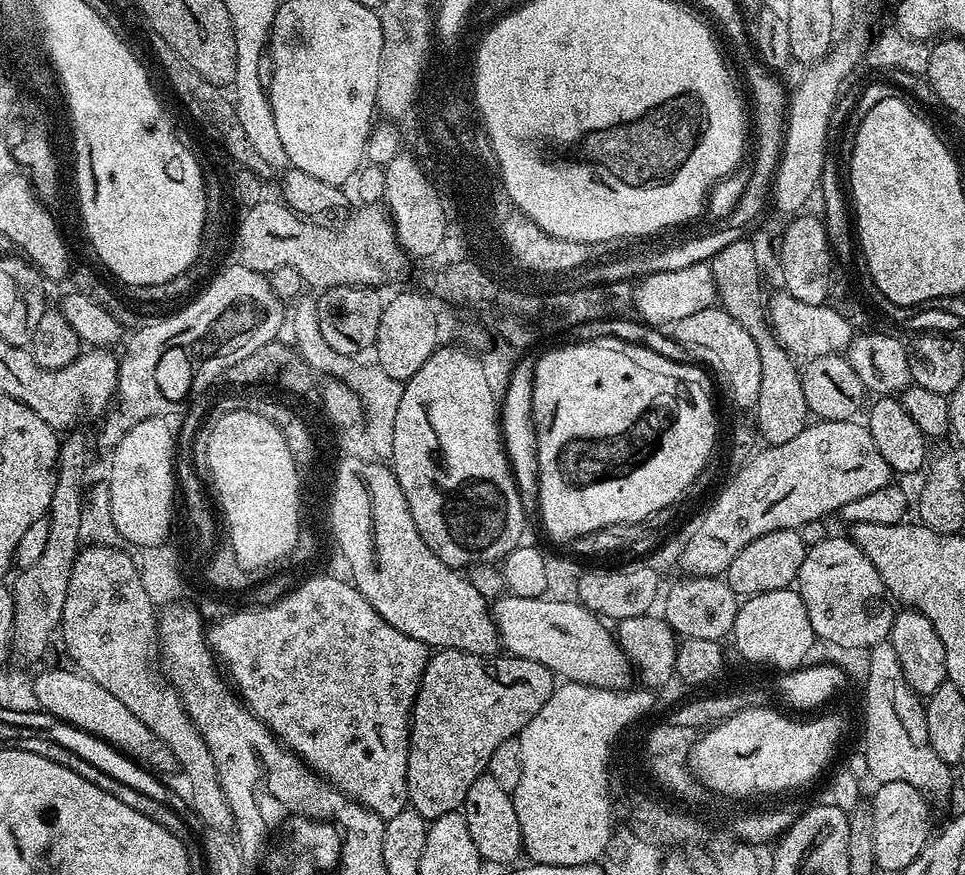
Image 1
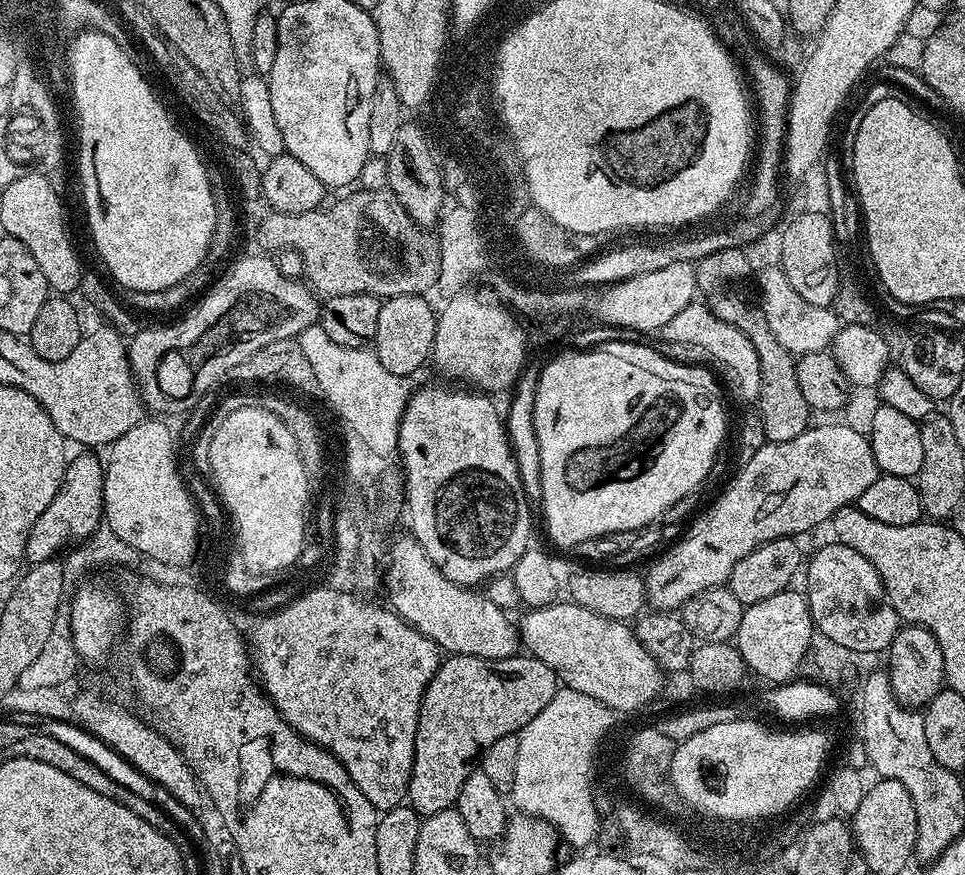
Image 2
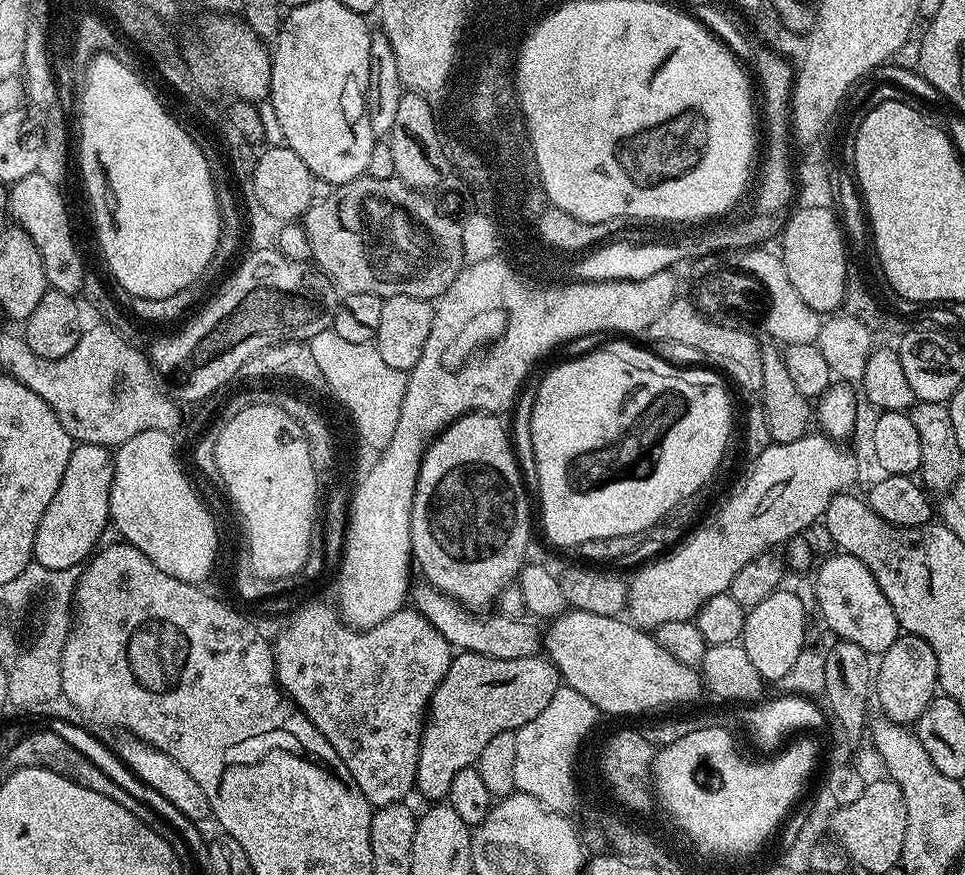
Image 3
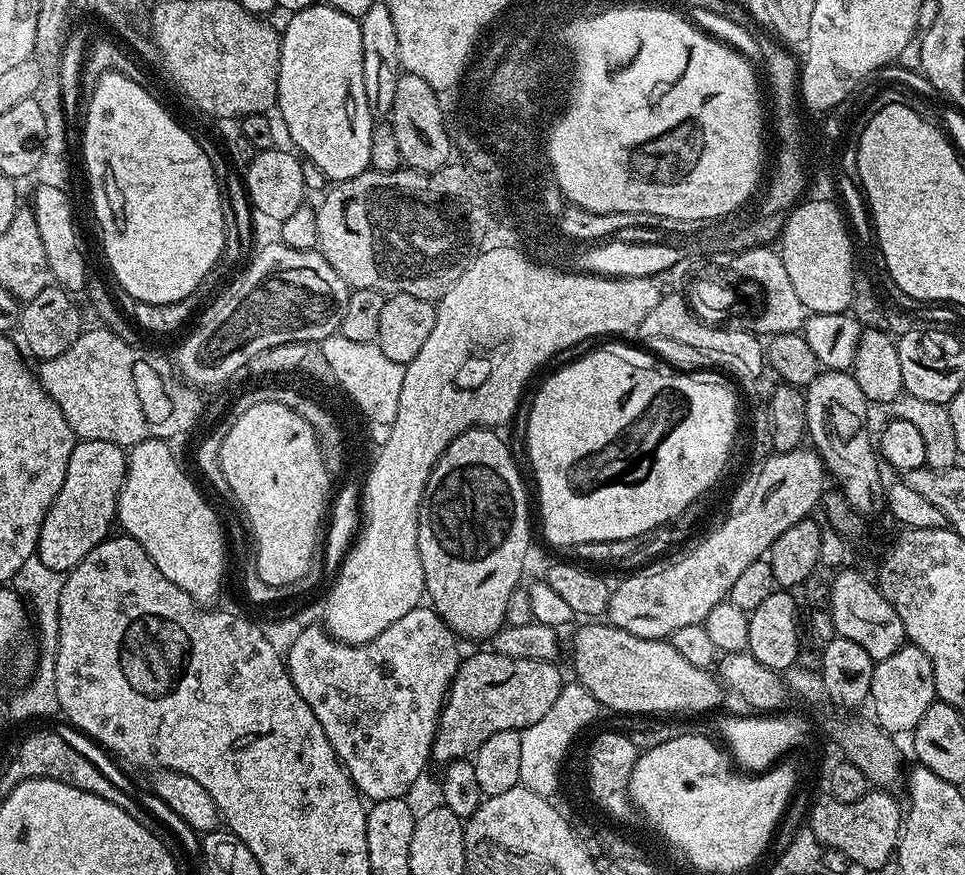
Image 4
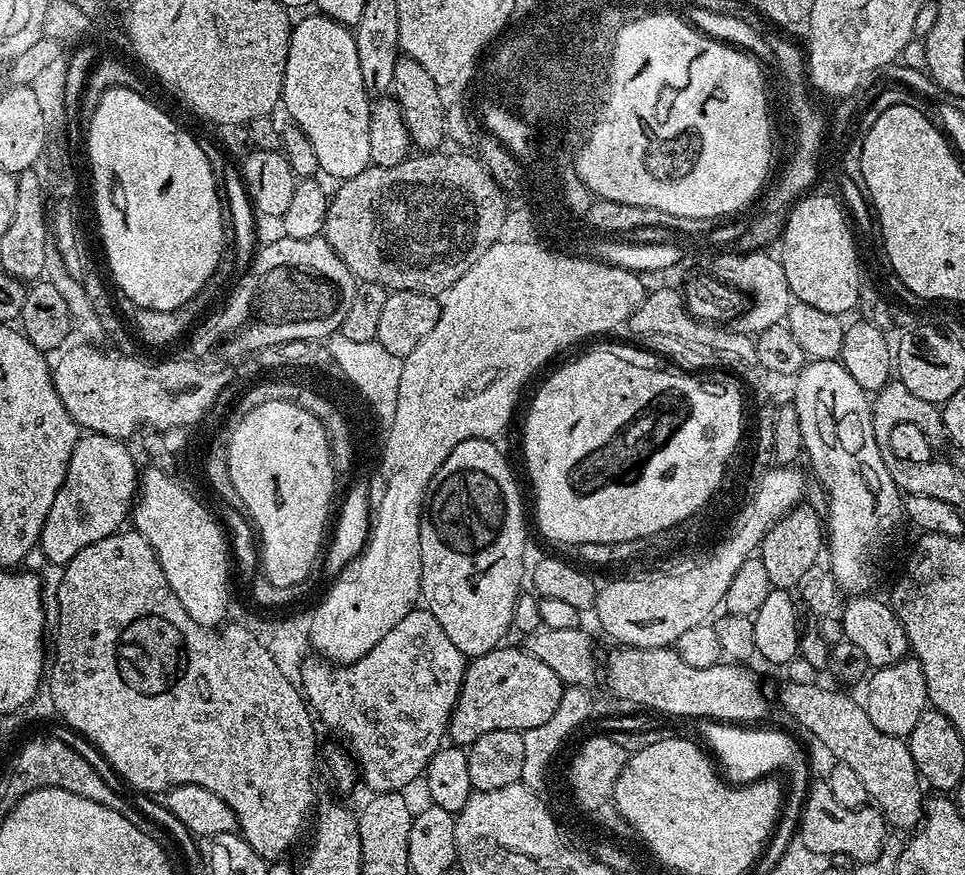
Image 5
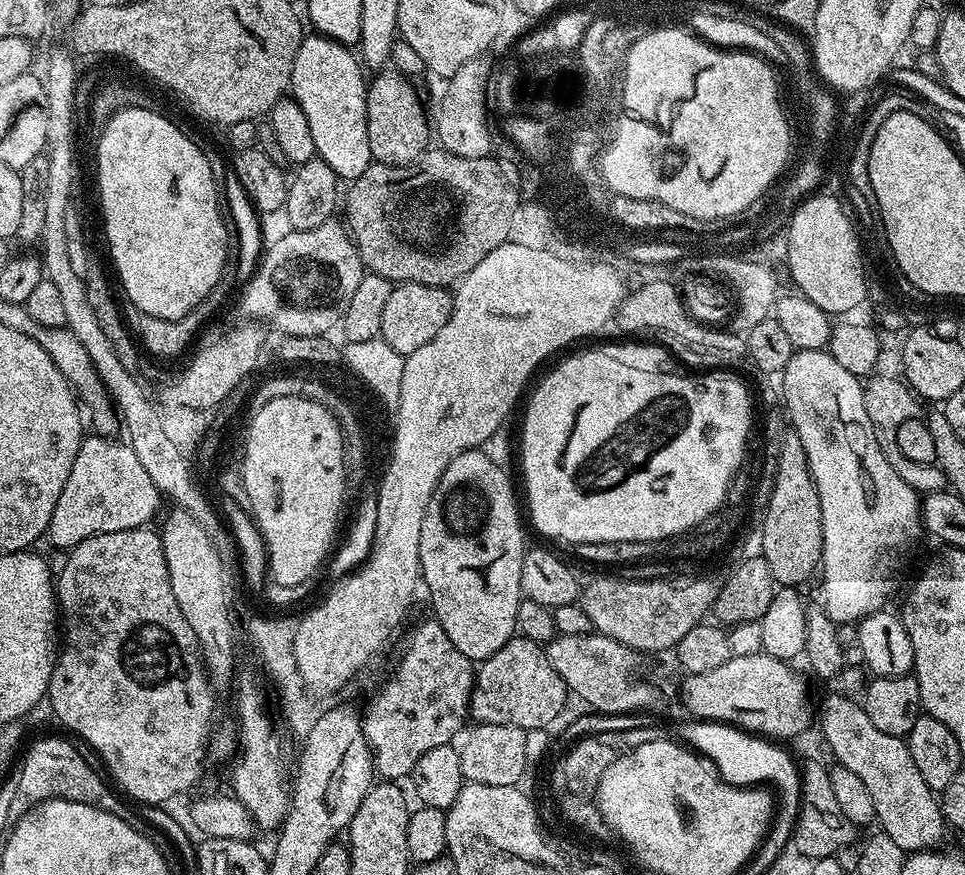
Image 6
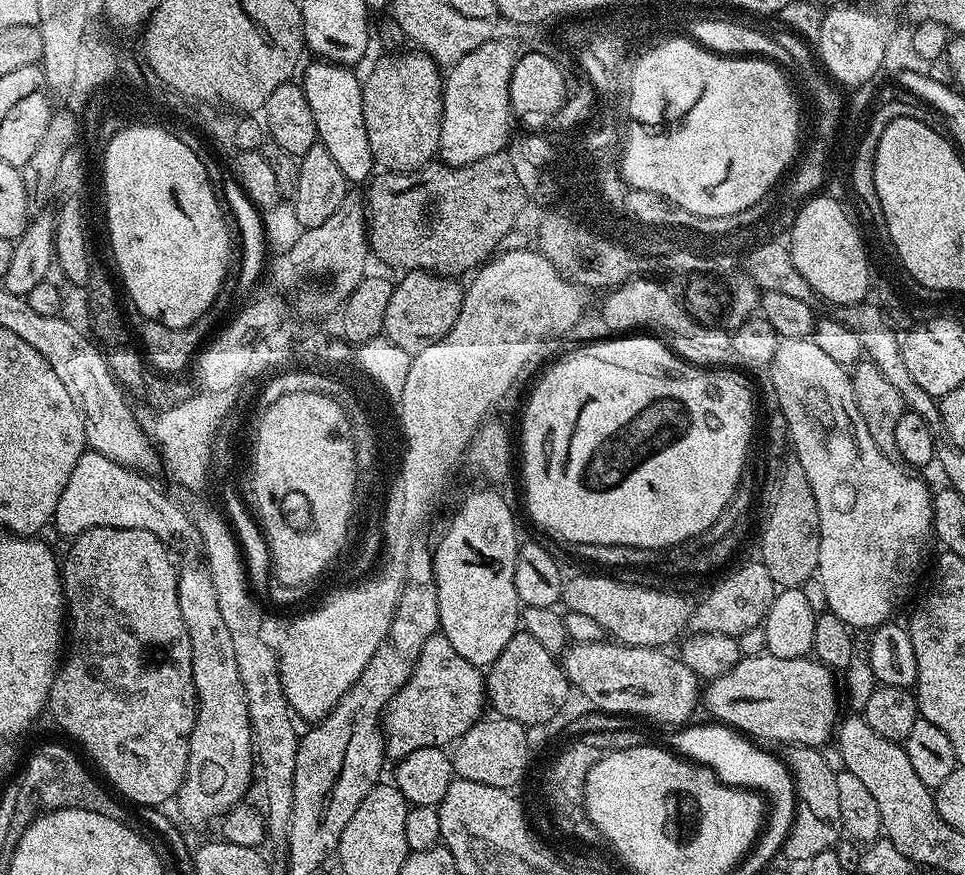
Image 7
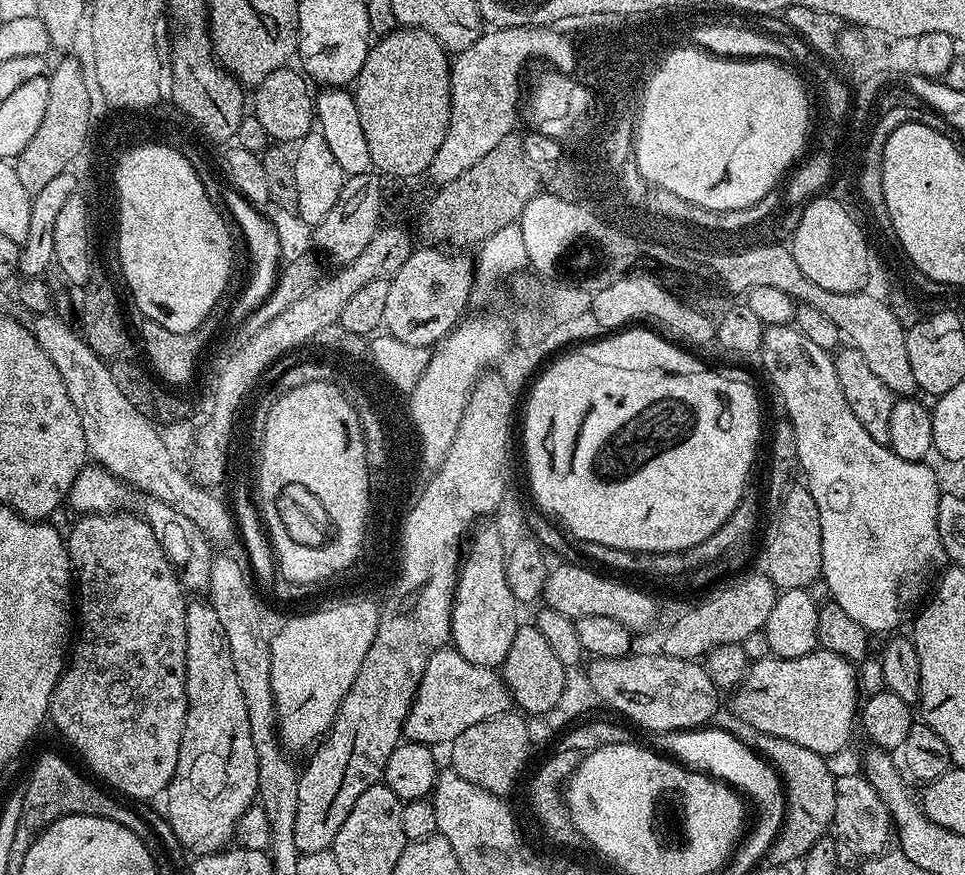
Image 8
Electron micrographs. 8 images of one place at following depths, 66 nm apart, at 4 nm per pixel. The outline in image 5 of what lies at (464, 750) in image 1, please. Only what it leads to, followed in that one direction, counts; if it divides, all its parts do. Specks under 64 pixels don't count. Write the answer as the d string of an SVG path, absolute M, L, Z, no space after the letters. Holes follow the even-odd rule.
M501 646L467 661L458 694L458 702L448 723L448 736L456 746L470 746L482 734L494 730L514 730L523 734L534 726L542 726L558 710L566 685L550 670L538 662L534 654L523 647Z

